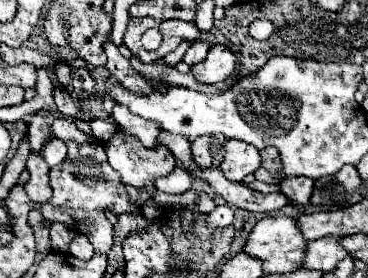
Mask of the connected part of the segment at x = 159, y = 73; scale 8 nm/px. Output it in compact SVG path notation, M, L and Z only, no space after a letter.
M133 57L131 65L133 65L135 71L139 71L145 77L149 77L153 83L165 81L167 85L183 85L183 87L189 87L189 89L197 89L201 93L221 93L221 91L229 89L229 83L237 81L235 77L229 77L229 81L223 81L223 83L217 83L217 85L201 85L191 73L189 75L177 73L175 67L167 67L163 61L157 61L153 65L145 65L145 63L141 63L141 61L137 61Z

